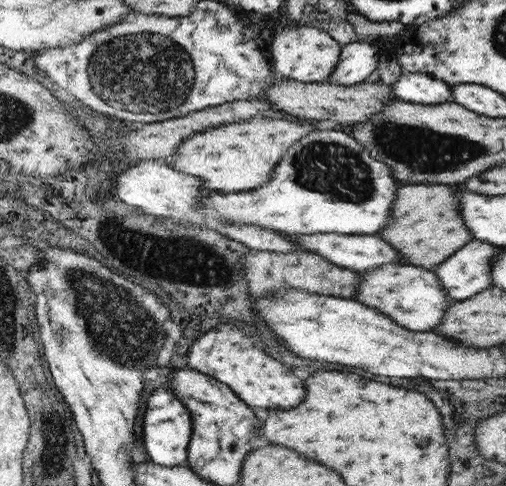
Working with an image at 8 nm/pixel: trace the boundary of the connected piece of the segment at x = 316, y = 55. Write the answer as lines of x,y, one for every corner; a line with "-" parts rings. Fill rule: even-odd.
283,22
267,37
271,53
271,69
281,79
300,81
307,84
330,81
342,57
342,47
326,29
315,26
299,26
295,22

